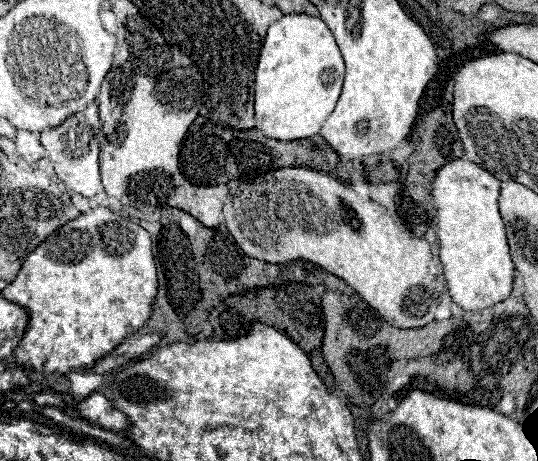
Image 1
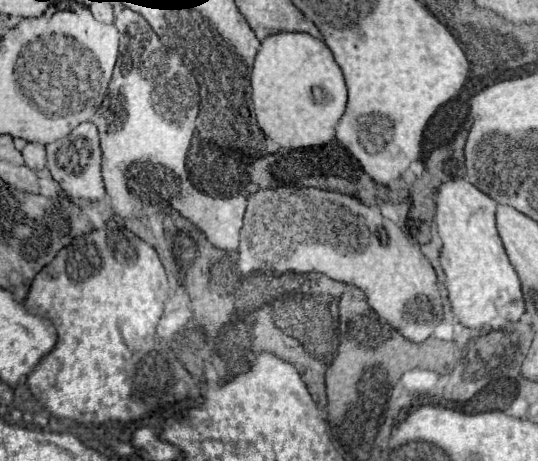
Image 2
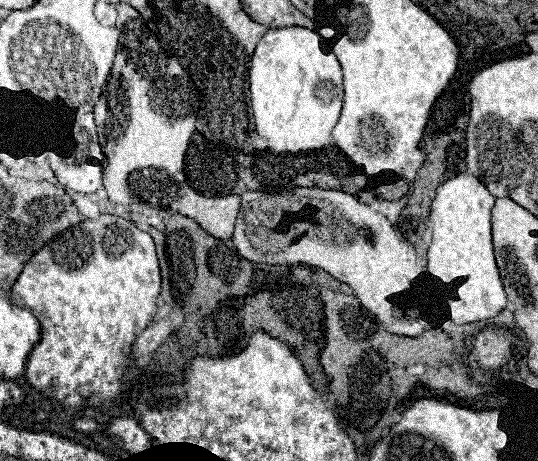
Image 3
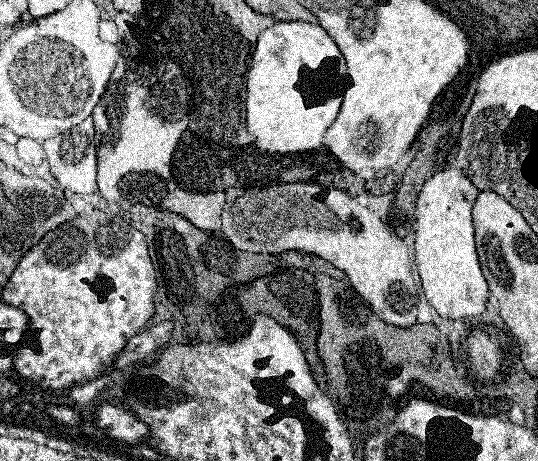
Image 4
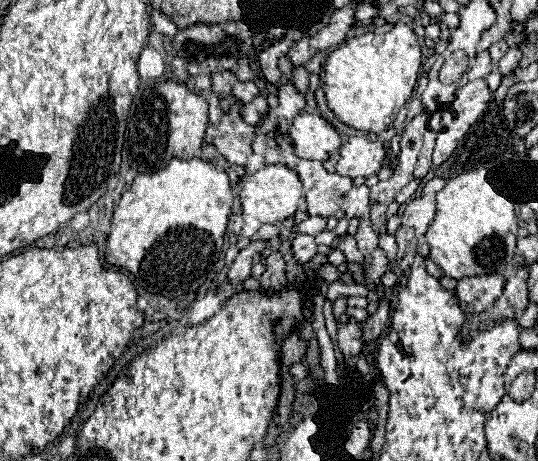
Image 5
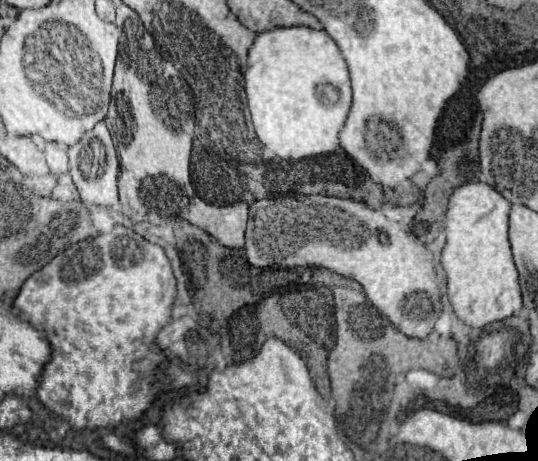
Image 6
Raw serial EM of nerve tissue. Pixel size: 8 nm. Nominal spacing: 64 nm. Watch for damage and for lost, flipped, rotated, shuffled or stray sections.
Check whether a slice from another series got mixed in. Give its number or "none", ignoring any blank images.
5

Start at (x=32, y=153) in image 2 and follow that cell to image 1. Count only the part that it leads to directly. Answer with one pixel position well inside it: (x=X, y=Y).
(x=28, y=144)

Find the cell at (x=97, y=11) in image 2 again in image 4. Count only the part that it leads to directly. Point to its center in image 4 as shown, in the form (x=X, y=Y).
(x=108, y=32)

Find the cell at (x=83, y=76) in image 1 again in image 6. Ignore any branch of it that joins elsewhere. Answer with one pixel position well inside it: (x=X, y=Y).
(x=57, y=70)

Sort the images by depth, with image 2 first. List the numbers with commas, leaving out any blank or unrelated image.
2, 6, 3, 4, 1

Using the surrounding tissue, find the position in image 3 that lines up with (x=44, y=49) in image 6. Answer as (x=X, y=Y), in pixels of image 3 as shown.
(x=32, y=52)

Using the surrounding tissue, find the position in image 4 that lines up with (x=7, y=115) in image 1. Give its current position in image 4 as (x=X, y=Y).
(x=7, y=120)

